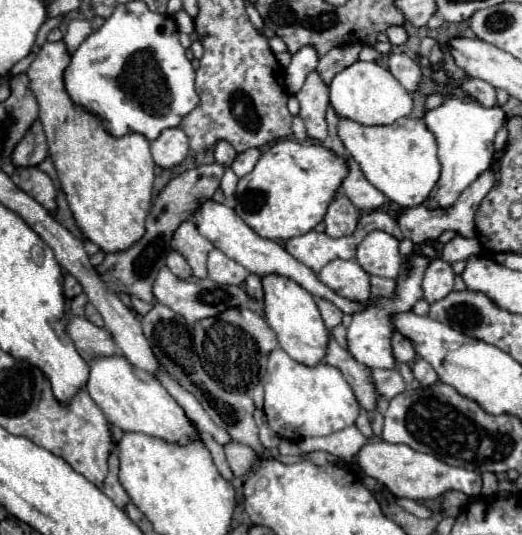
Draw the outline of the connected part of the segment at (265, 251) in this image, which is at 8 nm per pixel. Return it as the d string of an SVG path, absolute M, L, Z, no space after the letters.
M206 201L196 213L194 213L194 221L198 225L198 231L212 241L212 245L216 249L220 249L226 257L234 259L236 263L240 263L242 267L246 267L250 273L256 273L256 275L282 275L286 279L292 279L296 281L300 287L304 287L310 295L314 297L322 297L330 303L334 303L342 313L348 313L348 315L354 315L356 311L362 311L366 305L374 303L372 299L368 303L360 303L360 301L352 301L352 299L344 299L340 295L336 295L336 291L332 291L330 287L326 287L318 277L316 273L306 267L304 263L300 263L296 257L292 257L284 245L276 243L276 241L270 241L270 239L264 239L260 235L256 235L236 213L232 207L226 207L226 205L220 205L220 203L214 203L214 201Z

